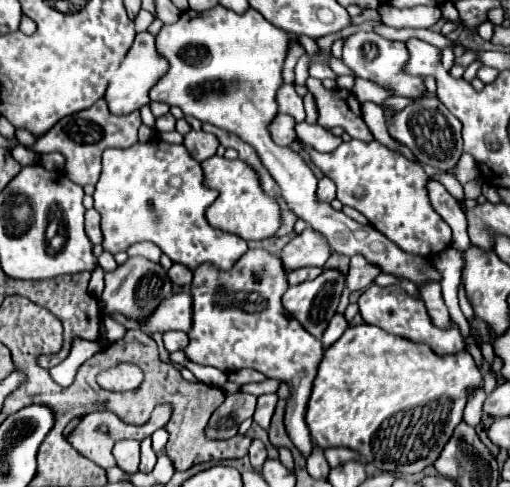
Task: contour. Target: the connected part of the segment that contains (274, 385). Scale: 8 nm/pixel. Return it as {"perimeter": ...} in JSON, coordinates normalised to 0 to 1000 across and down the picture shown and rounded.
{"perimeter":[[[516,780],[516,784],[504,784],[504,789],[480,789],[473,801],[488,805],[488,809],[500,809],[500,813],[512,813],[512,809],[543,805],[547,789],[551,789],[551,780]]]}

